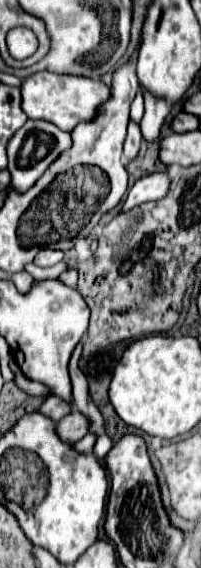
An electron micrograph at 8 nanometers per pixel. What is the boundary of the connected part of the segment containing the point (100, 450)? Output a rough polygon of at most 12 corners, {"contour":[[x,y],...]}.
{"contour":[[106,434],[100,436],[94,446],[94,454],[104,460],[104,456],[114,446],[112,438]]}

